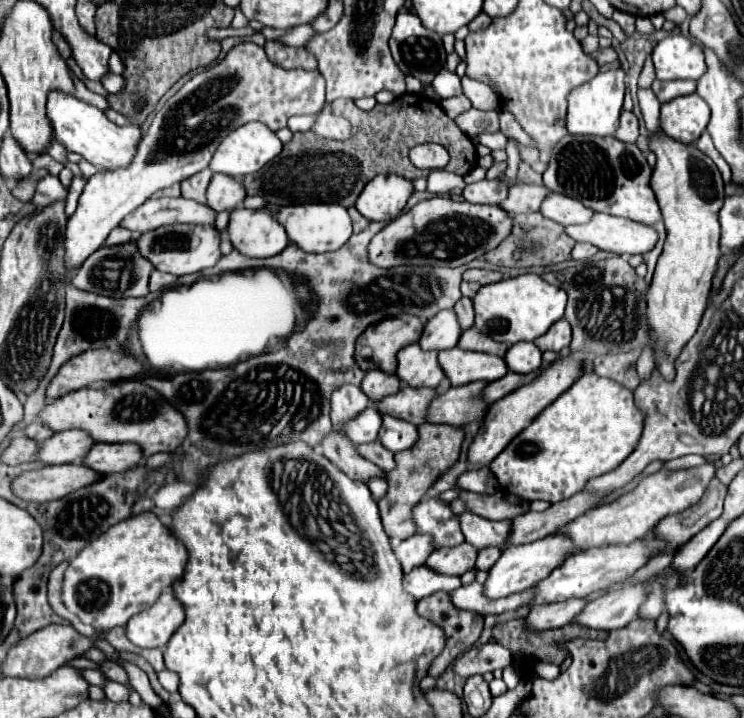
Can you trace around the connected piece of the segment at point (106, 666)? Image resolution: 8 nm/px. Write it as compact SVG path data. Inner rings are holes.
M103 661L103 663L99 663L99 671L101 671L109 681L127 683L127 675L125 675L123 667L117 665L117 663L113 663L113 661Z

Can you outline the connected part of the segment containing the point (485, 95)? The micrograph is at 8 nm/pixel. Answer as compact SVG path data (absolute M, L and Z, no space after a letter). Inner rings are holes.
M463 77L461 83L463 83L465 97L473 103L475 109L491 111L491 109L497 107L497 95L493 93L493 89L489 85L475 81L475 79L469 79L469 77Z

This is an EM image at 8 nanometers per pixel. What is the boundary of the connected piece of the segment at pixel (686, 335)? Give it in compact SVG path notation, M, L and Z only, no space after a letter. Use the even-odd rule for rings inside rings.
M661 129L649 133L649 149L657 155L651 187L657 195L667 239L657 261L655 275L647 289L649 347L655 357L655 369L665 381L675 377L675 359L687 341L695 335L711 291L711 279L721 257L717 213L723 205L723 177L717 165L695 145L685 145L667 137Z

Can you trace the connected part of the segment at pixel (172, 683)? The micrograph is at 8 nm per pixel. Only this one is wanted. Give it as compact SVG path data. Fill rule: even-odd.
M165 669L165 671L157 673L157 677L159 677L159 683L161 683L161 685L171 693L171 695L177 693L177 675L175 675L173 671Z

